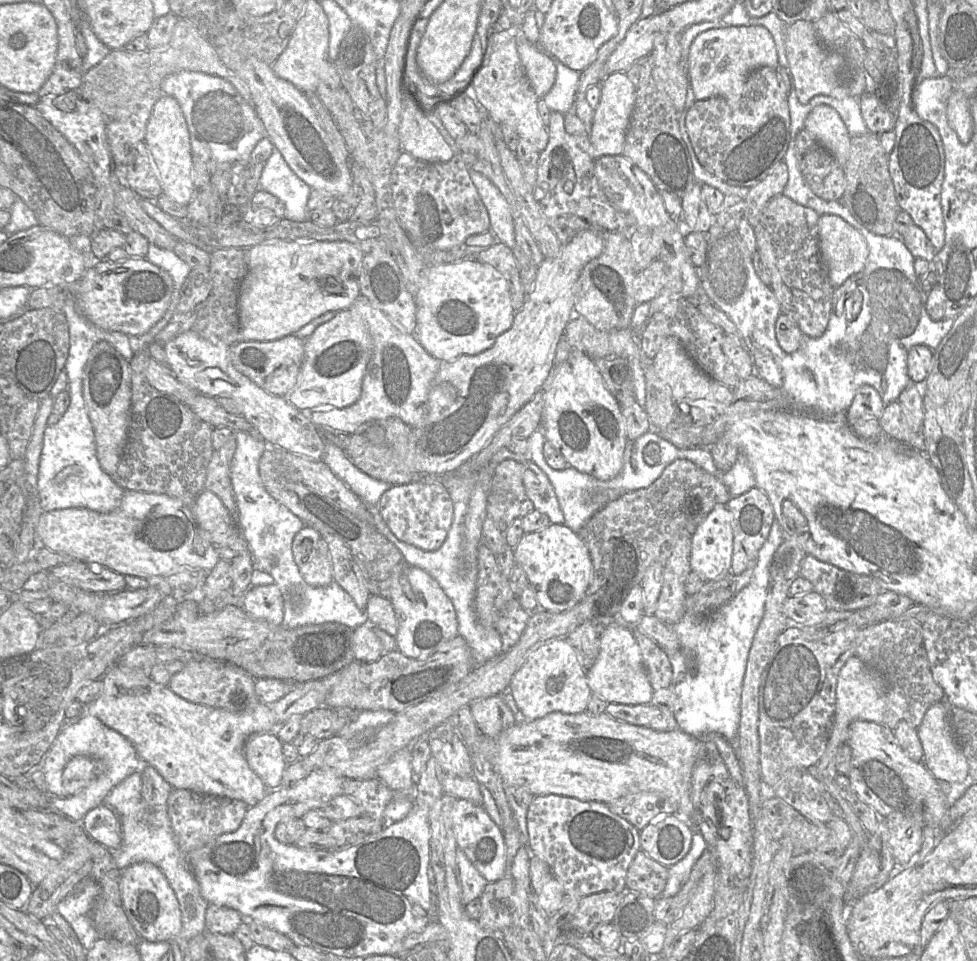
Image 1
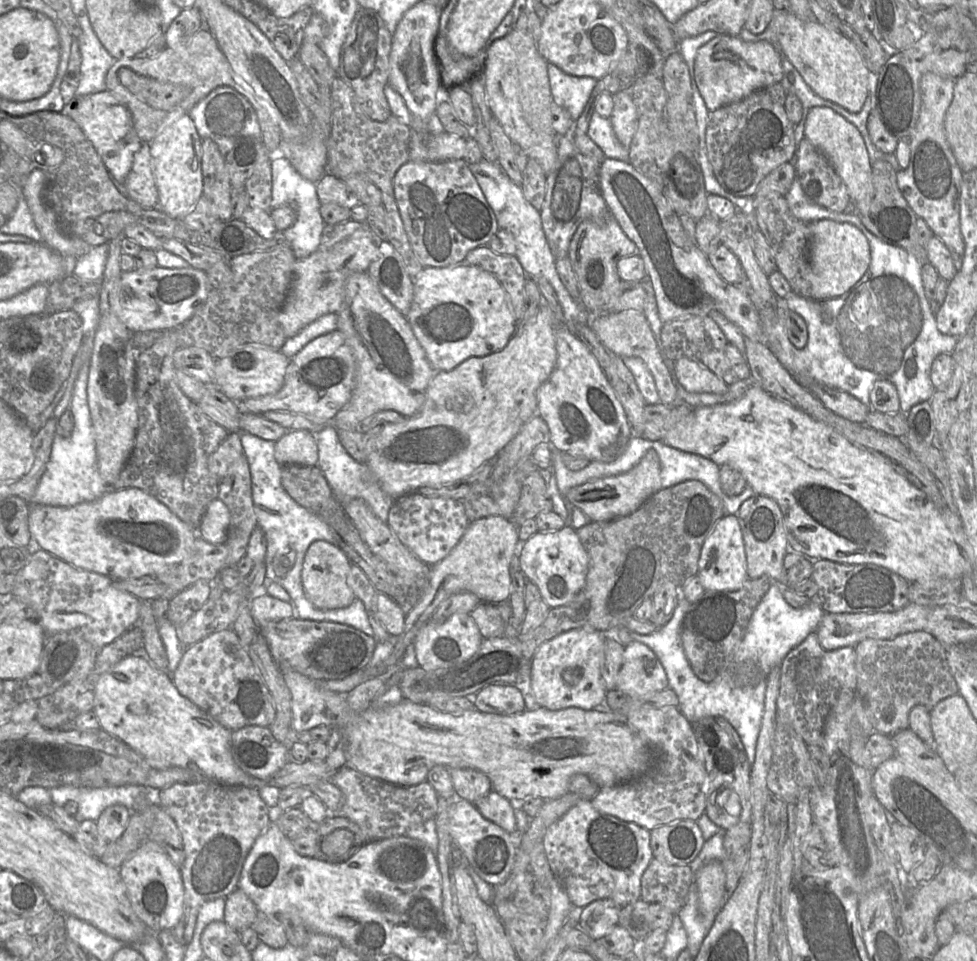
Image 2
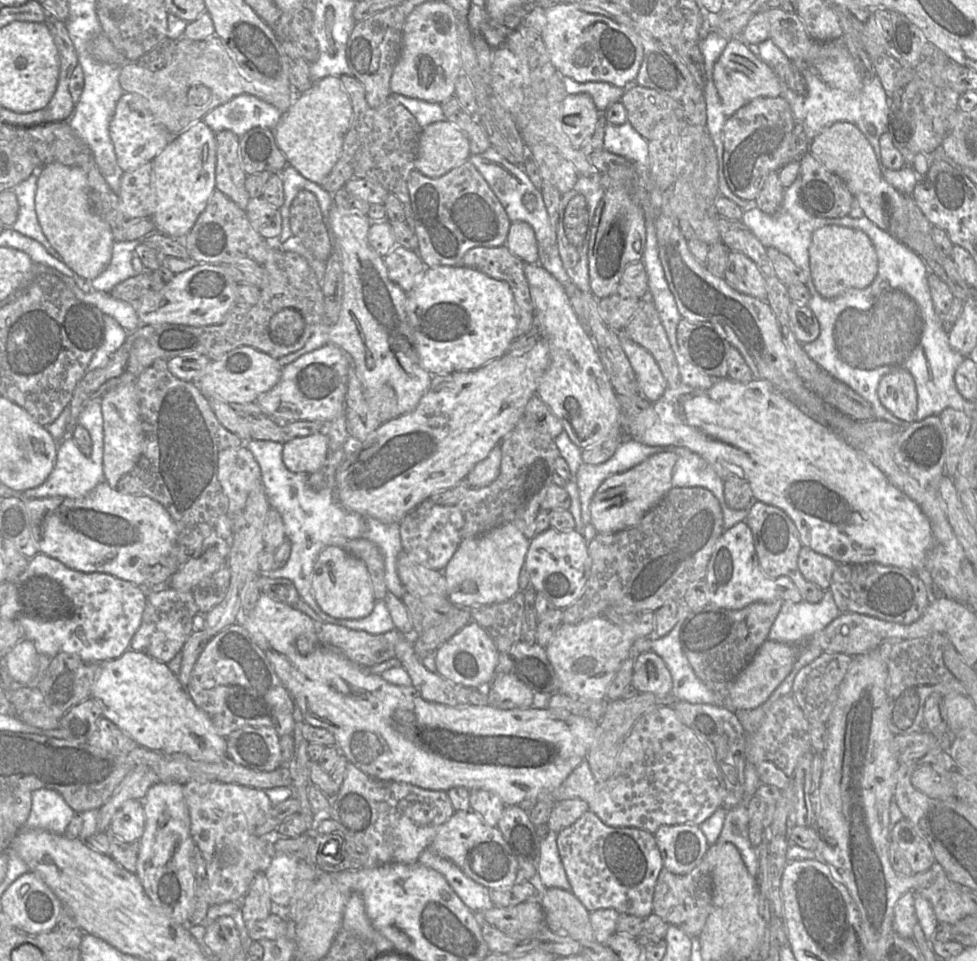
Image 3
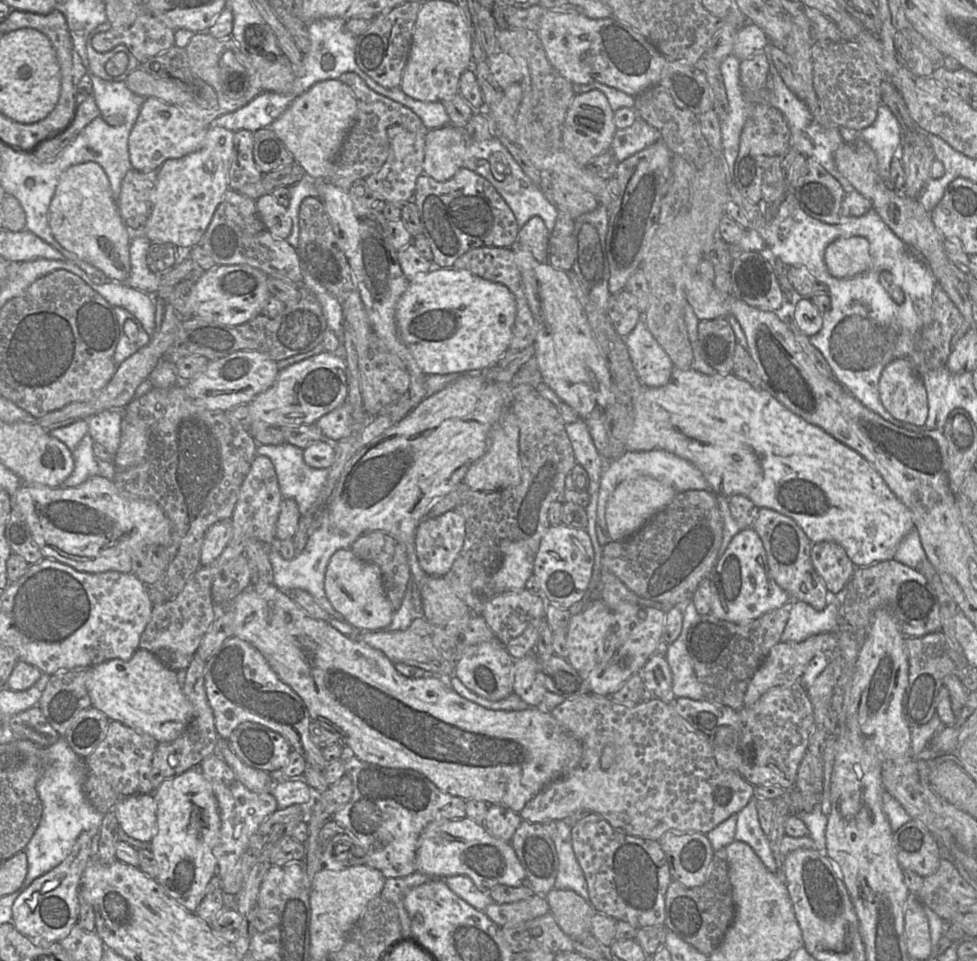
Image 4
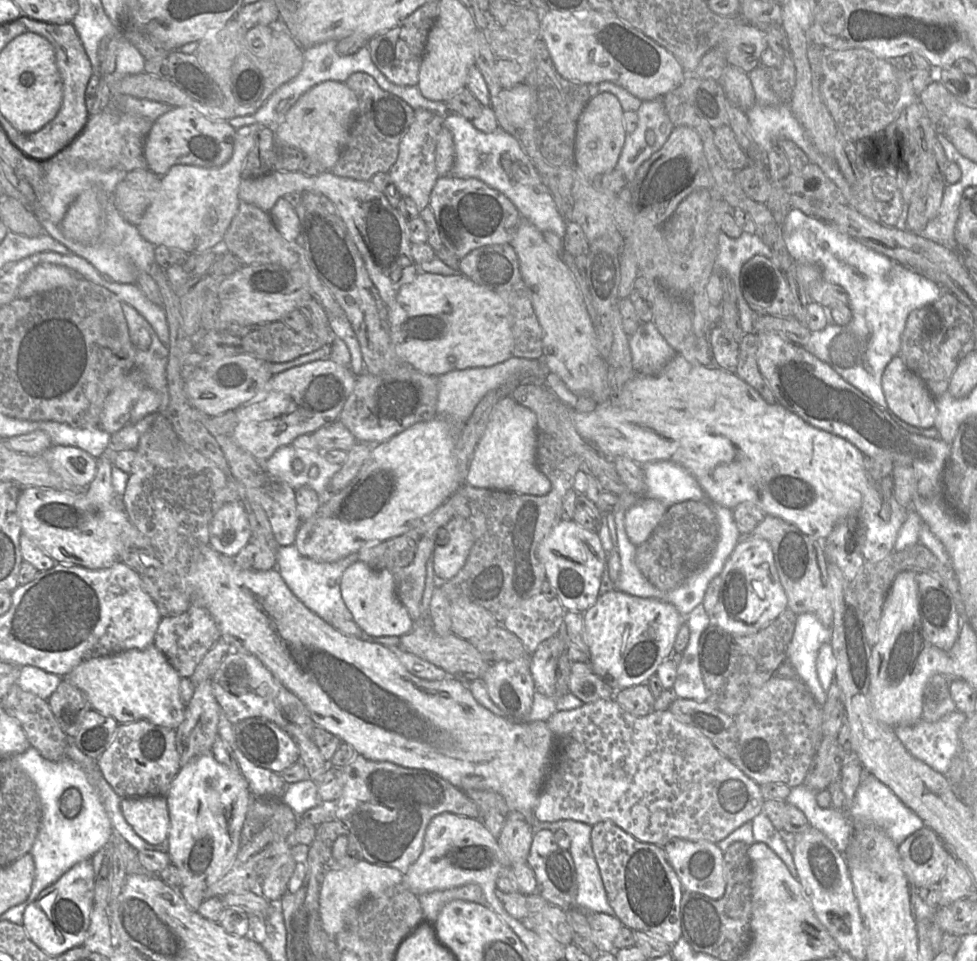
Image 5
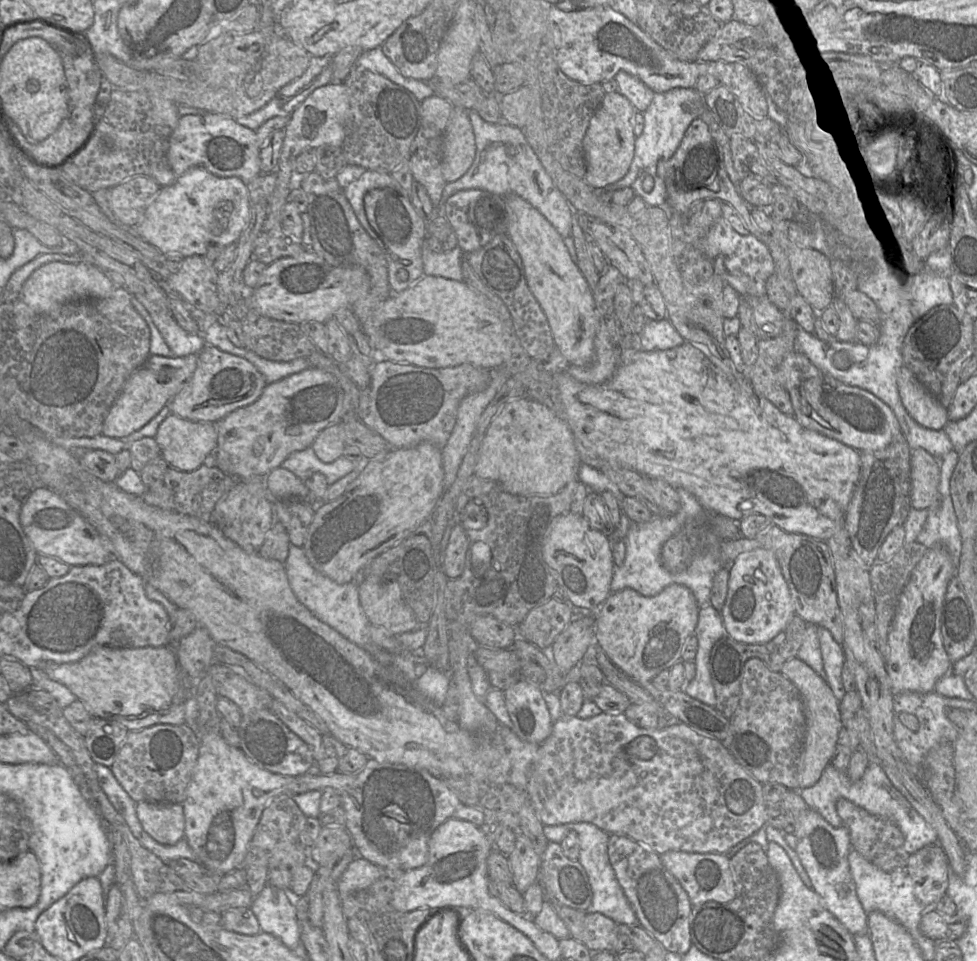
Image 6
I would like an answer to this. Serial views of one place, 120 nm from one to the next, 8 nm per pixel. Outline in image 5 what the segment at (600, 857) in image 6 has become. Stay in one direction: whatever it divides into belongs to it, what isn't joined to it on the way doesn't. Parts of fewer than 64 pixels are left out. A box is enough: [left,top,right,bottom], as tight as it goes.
[531,820,614,915]

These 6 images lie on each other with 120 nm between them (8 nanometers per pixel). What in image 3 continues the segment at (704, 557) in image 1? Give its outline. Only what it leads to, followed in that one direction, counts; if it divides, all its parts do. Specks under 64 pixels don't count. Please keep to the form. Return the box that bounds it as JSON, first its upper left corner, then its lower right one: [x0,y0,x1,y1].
[704,521,781,610]

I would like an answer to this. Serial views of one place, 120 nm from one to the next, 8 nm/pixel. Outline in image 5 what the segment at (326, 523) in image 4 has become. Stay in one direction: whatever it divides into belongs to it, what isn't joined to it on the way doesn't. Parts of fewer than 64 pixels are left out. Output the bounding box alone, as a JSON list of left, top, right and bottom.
[276,545,358,623]

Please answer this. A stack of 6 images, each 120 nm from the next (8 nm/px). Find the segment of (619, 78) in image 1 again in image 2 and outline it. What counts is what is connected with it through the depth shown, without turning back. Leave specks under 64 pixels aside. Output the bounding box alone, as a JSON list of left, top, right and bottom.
[609,91,638,147]

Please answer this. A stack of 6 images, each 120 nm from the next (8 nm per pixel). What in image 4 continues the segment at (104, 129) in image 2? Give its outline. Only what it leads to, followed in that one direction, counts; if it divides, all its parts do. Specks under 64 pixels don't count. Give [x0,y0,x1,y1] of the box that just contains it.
[128,98,208,172]

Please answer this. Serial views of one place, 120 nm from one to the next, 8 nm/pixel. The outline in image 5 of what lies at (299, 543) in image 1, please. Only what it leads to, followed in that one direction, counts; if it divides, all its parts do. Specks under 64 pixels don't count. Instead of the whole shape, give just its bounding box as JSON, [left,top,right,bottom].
[340,561,416,637]

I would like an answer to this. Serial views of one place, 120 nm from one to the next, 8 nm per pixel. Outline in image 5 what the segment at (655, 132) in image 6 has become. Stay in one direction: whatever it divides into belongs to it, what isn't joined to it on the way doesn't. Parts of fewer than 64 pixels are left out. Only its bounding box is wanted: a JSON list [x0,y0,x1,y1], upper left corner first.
[597,81,675,186]

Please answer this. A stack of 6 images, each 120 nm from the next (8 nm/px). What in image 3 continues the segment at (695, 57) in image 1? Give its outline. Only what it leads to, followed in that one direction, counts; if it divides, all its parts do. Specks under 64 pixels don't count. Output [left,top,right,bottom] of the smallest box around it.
[713,38,780,117]

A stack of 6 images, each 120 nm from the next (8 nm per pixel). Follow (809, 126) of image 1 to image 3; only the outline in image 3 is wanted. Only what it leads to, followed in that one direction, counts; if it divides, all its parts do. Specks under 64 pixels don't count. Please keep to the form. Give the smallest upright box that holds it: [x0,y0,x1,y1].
[810,121,904,231]

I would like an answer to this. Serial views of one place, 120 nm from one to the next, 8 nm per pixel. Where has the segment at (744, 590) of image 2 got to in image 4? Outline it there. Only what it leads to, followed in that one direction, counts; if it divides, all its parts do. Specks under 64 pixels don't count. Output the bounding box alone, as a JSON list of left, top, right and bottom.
[686,601,793,711]

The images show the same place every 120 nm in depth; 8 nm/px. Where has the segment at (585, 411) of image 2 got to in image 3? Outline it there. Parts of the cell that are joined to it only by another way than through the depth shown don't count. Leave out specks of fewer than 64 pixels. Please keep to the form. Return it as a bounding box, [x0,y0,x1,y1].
[524,264,621,449]

